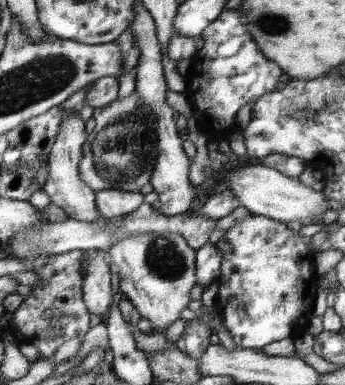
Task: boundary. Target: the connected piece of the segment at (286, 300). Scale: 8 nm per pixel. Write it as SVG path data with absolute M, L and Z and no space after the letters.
M254 213L228 229L223 239L230 244L230 250L224 252L221 259L220 275L216 281L219 292L213 308L220 312L220 318L224 320L237 348L262 349L274 342L306 334L320 279L312 269L315 254L307 245L307 240L282 221Z

